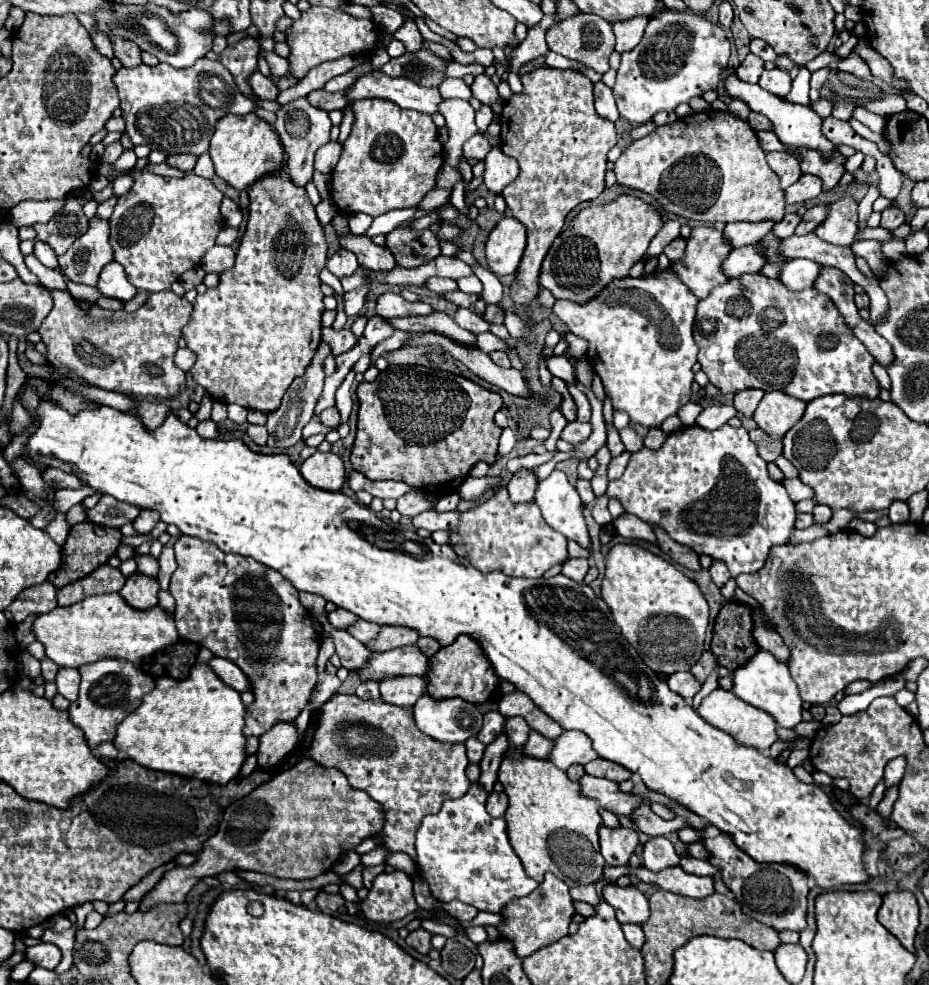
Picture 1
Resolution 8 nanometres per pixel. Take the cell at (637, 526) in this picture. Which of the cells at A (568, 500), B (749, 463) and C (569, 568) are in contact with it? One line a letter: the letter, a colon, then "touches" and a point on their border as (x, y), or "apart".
A: apart
B: touches (638, 517)
C: apart

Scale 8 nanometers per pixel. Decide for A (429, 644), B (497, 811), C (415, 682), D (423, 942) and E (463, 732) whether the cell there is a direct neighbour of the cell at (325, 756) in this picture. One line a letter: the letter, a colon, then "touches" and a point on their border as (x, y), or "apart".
A: apart
B: apart
C: touches (394, 704)
D: apart
E: touches (429, 736)

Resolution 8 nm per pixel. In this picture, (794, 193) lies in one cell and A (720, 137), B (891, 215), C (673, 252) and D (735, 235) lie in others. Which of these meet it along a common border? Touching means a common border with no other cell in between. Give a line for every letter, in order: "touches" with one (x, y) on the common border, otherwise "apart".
A: touches (784, 197)
B: apart
C: apart
D: apart

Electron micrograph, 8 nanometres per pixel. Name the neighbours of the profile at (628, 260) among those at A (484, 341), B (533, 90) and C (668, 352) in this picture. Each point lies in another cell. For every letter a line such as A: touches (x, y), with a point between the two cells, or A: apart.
A: apart
B: touches (545, 257)
C: touches (594, 295)

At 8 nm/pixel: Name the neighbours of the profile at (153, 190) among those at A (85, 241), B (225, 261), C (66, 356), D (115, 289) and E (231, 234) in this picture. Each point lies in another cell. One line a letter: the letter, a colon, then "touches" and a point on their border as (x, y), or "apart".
A: touches (109, 240)
B: touches (205, 252)
C: touches (161, 291)
D: touches (125, 274)
E: touches (218, 233)

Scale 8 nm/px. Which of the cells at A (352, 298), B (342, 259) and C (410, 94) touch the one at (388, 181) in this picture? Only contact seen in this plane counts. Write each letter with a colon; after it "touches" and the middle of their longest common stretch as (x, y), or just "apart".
A: apart
B: apart
C: touches (393, 103)

